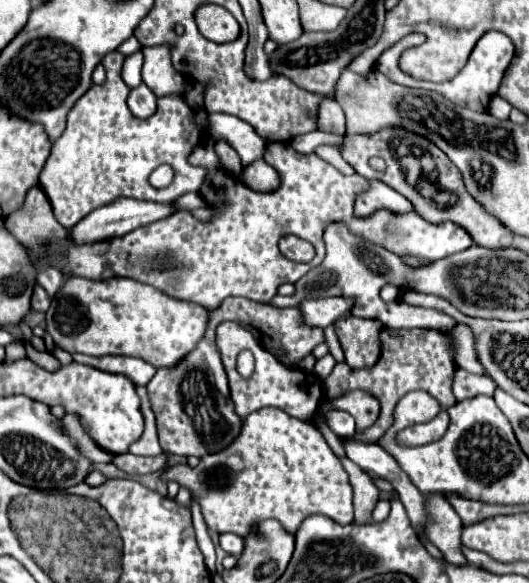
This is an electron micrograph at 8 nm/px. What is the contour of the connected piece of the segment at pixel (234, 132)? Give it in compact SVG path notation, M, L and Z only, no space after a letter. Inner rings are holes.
M209 113L213 139L225 139L241 155L243 167L263 157L266 143L254 128L239 117L225 113Z

